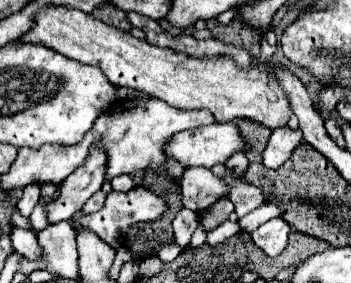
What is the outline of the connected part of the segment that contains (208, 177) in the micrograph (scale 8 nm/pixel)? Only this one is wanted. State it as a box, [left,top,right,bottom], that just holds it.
[180,168,226,212]

